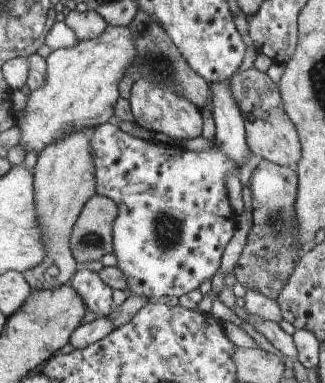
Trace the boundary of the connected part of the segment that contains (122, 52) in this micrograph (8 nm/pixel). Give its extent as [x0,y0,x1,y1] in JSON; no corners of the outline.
[16,25,138,154]

